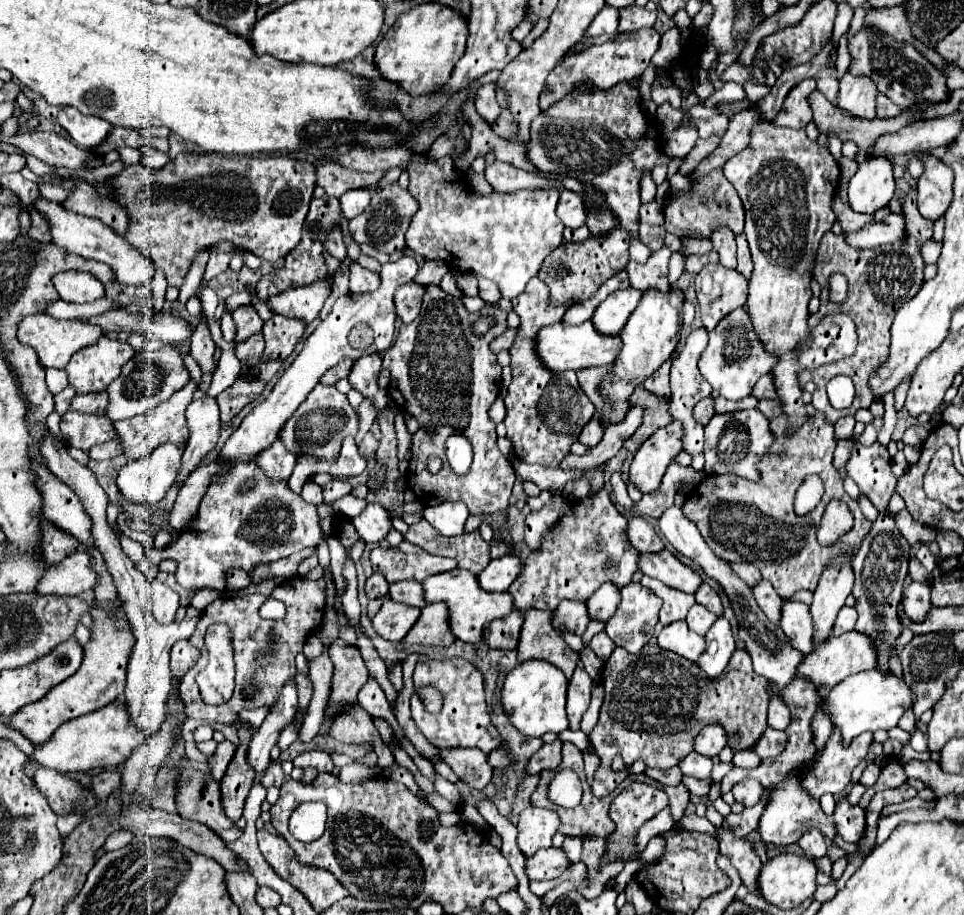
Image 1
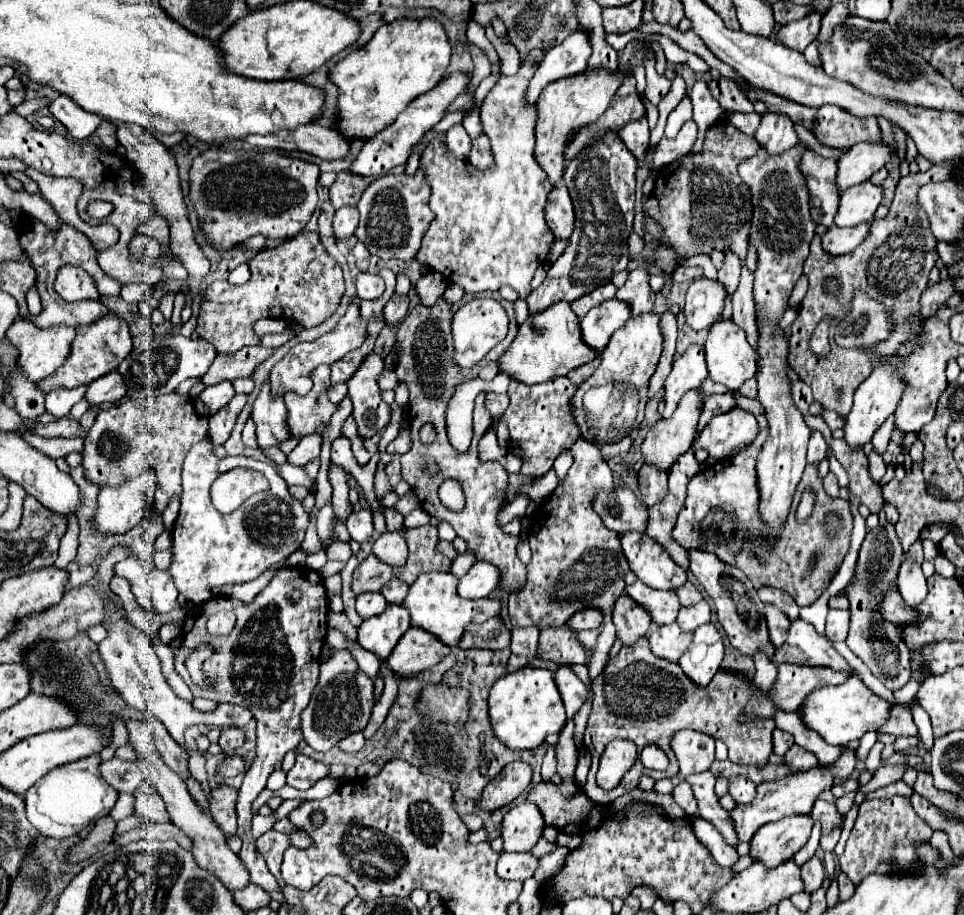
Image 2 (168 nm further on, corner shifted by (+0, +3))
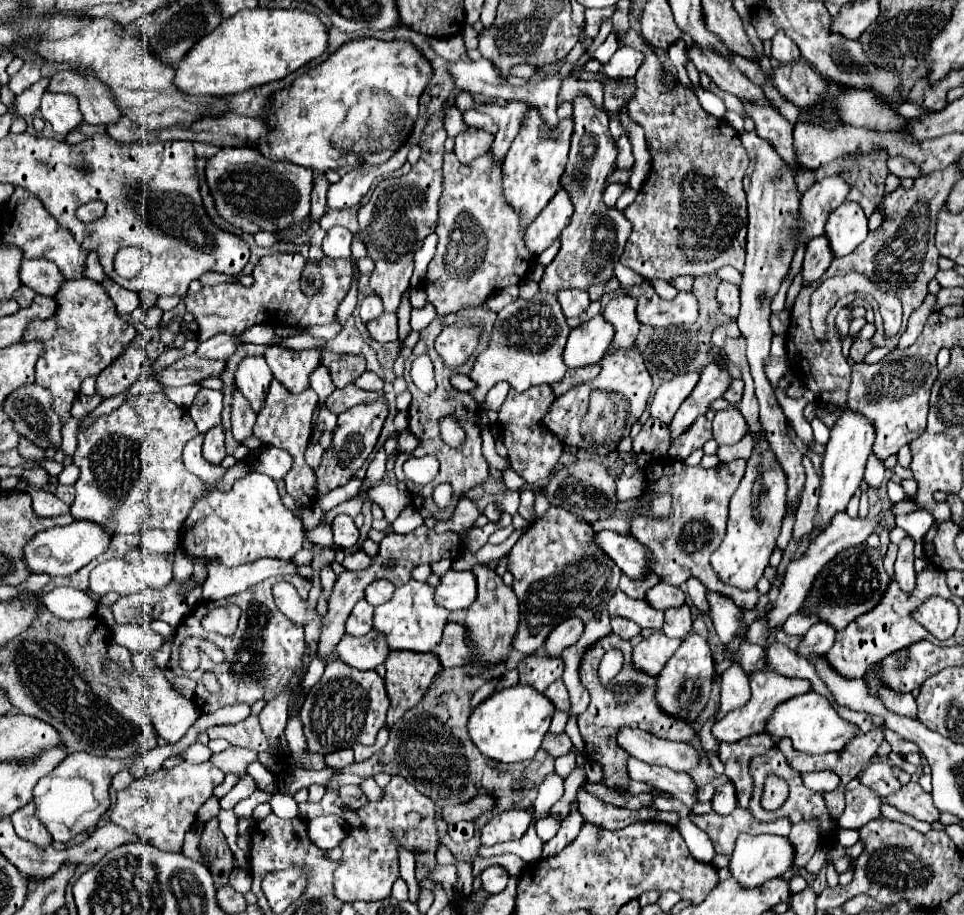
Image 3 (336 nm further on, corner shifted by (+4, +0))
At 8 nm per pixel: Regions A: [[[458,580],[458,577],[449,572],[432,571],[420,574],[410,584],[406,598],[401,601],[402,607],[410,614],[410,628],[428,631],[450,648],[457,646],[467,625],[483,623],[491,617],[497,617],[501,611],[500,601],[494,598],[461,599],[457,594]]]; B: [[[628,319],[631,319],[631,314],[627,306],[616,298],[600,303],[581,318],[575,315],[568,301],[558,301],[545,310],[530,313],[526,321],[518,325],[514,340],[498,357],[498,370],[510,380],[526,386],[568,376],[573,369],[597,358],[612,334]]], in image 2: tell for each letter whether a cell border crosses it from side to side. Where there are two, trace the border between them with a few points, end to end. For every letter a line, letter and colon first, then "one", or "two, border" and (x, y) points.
A: one
B: two, border (579, 318), (581, 339), (597, 355)

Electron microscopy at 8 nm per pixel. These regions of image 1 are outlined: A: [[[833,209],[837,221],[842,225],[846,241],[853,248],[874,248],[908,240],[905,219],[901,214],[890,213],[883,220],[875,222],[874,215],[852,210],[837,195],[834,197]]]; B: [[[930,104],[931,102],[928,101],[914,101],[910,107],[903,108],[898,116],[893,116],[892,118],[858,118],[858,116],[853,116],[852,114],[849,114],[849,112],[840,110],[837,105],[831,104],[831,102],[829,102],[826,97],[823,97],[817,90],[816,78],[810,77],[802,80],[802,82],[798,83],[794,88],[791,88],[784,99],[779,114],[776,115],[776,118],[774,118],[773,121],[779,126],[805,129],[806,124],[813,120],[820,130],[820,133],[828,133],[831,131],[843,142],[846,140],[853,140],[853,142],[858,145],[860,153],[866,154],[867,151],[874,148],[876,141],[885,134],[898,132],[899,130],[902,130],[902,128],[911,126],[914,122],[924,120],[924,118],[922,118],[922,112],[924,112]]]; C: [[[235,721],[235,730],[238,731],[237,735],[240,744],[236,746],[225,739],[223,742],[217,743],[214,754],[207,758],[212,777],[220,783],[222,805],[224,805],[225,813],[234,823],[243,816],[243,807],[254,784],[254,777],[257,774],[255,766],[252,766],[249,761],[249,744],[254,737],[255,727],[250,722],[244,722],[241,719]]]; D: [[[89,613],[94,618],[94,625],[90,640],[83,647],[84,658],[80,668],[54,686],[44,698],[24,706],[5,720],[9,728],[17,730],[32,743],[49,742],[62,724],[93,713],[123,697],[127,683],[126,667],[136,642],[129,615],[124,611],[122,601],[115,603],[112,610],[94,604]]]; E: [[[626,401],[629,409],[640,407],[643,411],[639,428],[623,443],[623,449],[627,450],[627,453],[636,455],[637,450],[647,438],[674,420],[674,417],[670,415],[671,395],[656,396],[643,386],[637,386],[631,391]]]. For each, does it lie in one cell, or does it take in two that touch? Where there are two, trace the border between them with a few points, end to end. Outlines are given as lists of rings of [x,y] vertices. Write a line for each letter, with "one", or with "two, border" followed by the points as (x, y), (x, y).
A: two, border (874, 222), (872, 221), (864, 225), (856, 232), (845, 233)
B: two, border (816, 89), (808, 97), (813, 119)
C: two, border (237, 746), (228, 764), (219, 782)
D: one
E: one

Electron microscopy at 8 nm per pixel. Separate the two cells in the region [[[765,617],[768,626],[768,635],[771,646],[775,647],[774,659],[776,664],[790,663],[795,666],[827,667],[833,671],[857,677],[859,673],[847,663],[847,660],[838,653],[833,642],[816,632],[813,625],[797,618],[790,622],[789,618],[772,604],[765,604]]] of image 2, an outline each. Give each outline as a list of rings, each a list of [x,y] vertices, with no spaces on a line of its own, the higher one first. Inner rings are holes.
[[[765,604],[765,617],[771,646],[780,649],[787,641],[791,622],[788,617],[772,604]]]
[[[797,618],[791,622],[786,643],[780,649],[775,650],[773,656],[771,659],[774,659],[776,664],[790,663],[795,666],[827,667],[833,671],[847,674],[849,677],[859,676],[857,670],[850,666],[847,660],[838,653],[837,649],[833,646],[833,642],[817,633],[813,625],[810,625],[807,621],[803,621],[801,618]]]

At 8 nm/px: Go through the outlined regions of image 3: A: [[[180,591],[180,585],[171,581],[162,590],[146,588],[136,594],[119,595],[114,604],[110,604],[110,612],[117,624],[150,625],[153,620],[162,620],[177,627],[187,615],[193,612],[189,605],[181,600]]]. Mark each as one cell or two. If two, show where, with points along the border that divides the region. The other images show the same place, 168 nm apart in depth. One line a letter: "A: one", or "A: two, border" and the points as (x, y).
A: one

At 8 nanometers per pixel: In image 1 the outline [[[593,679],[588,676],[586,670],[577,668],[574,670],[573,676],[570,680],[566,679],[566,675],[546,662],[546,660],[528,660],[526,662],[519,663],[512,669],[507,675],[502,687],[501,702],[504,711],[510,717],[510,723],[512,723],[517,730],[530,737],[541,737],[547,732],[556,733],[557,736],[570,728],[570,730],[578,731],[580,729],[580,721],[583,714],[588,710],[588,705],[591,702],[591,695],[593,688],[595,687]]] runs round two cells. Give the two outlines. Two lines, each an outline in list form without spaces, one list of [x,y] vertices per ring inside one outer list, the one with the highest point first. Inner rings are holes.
[[[546,660],[519,663],[506,675],[502,687],[502,707],[510,717],[510,723],[522,734],[541,737],[552,732],[559,736],[563,730],[569,728],[566,712],[568,684],[569,680],[562,670]]]
[[[577,668],[574,670],[572,678],[569,680],[566,701],[566,712],[569,721],[569,728],[573,731],[580,729],[580,721],[583,714],[588,710],[591,702],[591,695],[595,687],[593,679],[588,676],[586,670]]]

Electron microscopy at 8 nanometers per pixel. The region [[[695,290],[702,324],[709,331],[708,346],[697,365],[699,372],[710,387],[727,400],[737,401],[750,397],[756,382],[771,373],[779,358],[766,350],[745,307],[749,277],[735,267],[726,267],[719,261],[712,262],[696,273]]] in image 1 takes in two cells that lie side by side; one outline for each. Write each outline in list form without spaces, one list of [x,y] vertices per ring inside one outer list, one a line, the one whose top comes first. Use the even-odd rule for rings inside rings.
[[[712,262],[696,273],[695,290],[702,324],[706,331],[712,331],[726,314],[745,305],[749,277],[735,267]]]
[[[742,305],[726,314],[714,330],[709,331],[708,346],[702,352],[697,366],[704,380],[714,391],[720,393],[719,396],[737,401],[750,397],[756,382],[765,374],[771,373],[778,360],[778,355],[766,350],[747,307]]]

